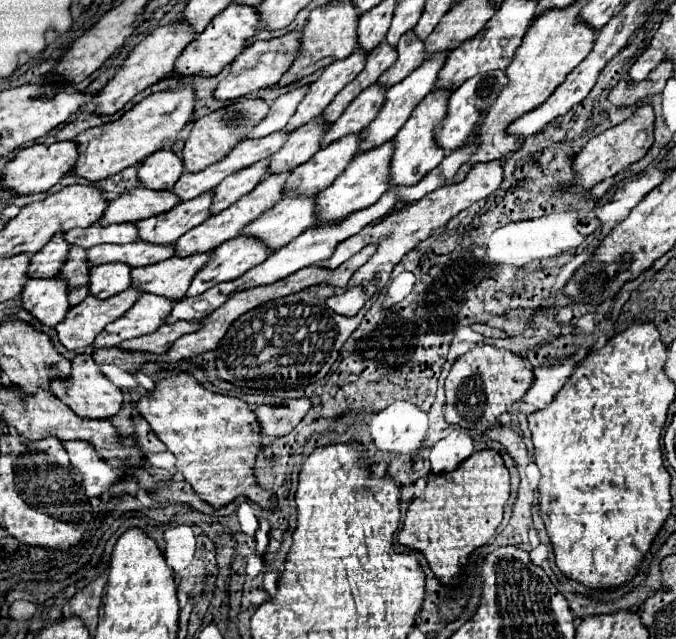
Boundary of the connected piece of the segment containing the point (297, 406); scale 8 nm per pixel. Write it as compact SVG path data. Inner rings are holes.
M295 398L289 402L289 406L257 406L253 412L261 424L261 436L275 438L289 434L301 418L309 412L311 400L309 398Z

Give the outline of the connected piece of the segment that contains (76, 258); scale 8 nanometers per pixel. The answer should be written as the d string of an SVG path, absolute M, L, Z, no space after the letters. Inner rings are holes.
M73 244L67 256L67 264L59 272L59 278L71 284L71 306L79 304L87 296L89 272L91 272L91 264L87 262L87 250Z

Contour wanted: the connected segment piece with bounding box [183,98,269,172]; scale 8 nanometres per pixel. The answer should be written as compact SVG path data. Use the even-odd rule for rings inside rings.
M239 98L237 102L219 108L203 118L199 118L193 124L193 130L189 134L189 138L185 140L185 148L183 148L183 164L187 172L199 172L215 162L221 162L231 148L235 148L239 142L245 140L245 132L253 130L269 112L269 102L261 100L261 98Z

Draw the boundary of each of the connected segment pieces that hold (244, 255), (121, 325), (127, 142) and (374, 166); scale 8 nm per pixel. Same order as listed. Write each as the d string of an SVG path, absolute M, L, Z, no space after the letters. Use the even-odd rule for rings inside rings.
M235 236L215 248L209 264L193 278L187 296L199 296L221 282L237 280L253 266L265 262L271 254L273 250L257 236Z
M143 294L139 302L135 302L135 306L127 314L123 314L123 318L117 318L115 322L107 324L107 328L97 336L93 346L109 348L121 344L123 340L145 336L159 330L167 322L173 304L175 300L171 298L157 294Z
M191 84L167 88L143 98L119 120L89 128L75 138L79 144L79 160L73 168L73 174L97 182L133 164L143 162L149 154L157 152L165 142L181 140L181 134L185 126L191 122L193 112L195 112L195 88Z
M391 140L355 156L355 160L351 160L351 164L347 166L347 172L343 172L343 176L339 176L339 180L335 180L329 188L325 188L319 194L317 220L319 222L339 222L341 218L349 216L351 212L357 212L361 208L375 204L381 198L381 194L389 188L391 158L393 158L393 142Z

